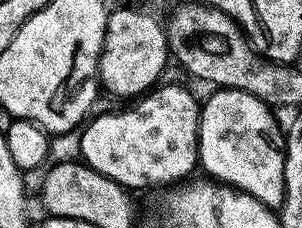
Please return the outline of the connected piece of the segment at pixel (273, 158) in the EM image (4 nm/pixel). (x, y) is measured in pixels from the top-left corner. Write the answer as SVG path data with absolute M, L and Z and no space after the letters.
M221 88L213 91L213 96L203 101L200 110L200 158L201 169L209 172L213 181L235 188L239 192L253 196L267 208L283 209L284 206L284 154L286 136L280 132L280 124L275 120L273 109L254 94L242 90Z

